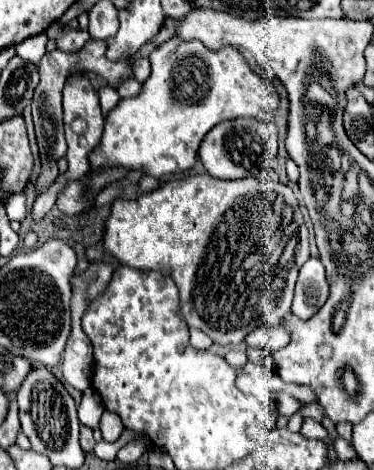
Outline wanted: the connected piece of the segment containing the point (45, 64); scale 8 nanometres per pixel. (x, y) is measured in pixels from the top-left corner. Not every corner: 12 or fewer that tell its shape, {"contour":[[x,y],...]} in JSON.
{"contour":[[51,51],[39,61],[31,107],[41,157],[35,197],[47,191],[65,155],[61,91],[75,55]]}

